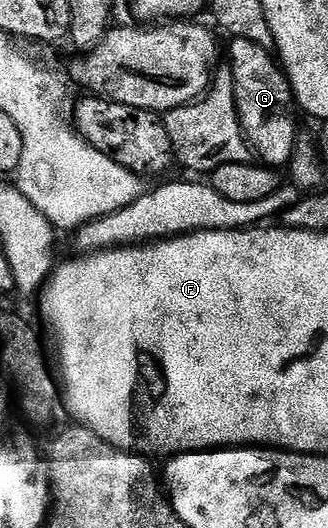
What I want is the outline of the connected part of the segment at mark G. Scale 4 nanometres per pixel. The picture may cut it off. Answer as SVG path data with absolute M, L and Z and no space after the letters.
M231 39L231 60L229 66L235 82L235 100L239 110L239 120L243 126L243 134L254 154L259 155L269 168L286 168L291 161L295 148L295 111L297 104L291 92L291 83L276 56L261 45L253 45L253 41Z

